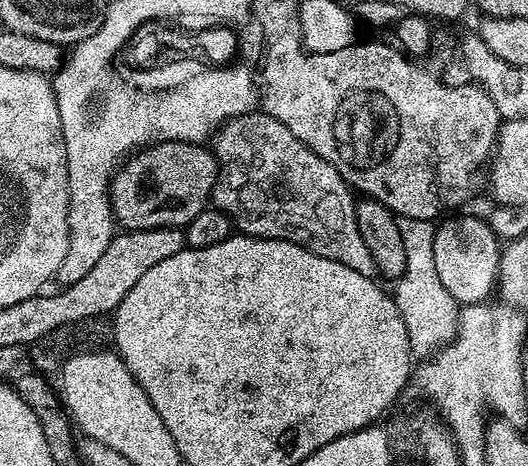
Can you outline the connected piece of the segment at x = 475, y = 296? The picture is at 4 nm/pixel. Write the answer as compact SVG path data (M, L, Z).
M462 214L453 215L453 216L456 216L454 218L452 218L453 216L447 217L446 219L448 220L443 219L437 225L435 240L434 240L434 259L436 263L437 273L442 281L442 284L444 285L444 288L446 288L446 290L448 290L448 292L452 294L453 298L456 300L457 303L464 306L467 304L483 303L493 293L493 290L495 289L495 286L497 285L499 258L501 256L502 246L501 246L500 240L495 235L495 233L490 228L489 224L487 223L485 219L482 219L482 218L478 219L474 216L458 216L458 215L462 215Z

